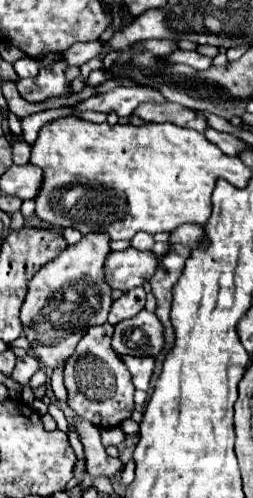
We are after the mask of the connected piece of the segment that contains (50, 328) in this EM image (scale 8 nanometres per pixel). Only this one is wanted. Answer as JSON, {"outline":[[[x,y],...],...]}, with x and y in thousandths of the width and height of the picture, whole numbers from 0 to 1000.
{"outline":[[[348,468],[324,472],[324,480],[292,492],[269,492],[221,520],[190,524],[119,564],[119,580],[103,592],[103,604],[87,612],[87,629],[79,641],[95,649],[95,673],[119,681],[126,701],[150,717],[150,725],[198,741],[213,741],[221,733],[253,729],[300,701],[308,685],[332,677],[332,669],[372,657],[372,653],[411,653],[427,624],[443,616],[443,576],[419,568],[411,556],[411,524],[435,508],[435,476],[411,468]]]}

